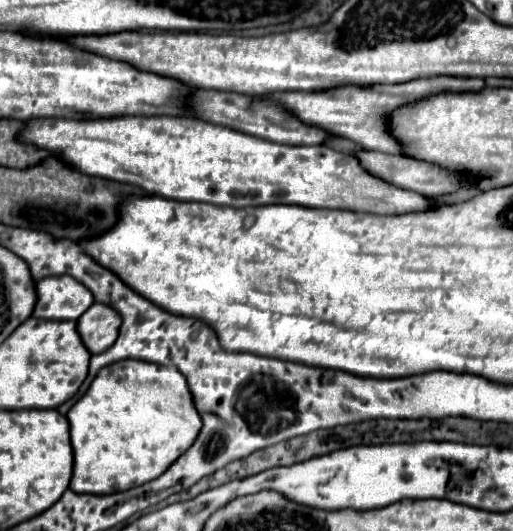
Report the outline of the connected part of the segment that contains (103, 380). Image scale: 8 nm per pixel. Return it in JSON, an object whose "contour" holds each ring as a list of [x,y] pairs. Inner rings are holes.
{"contour":[[[136,359],[100,369],[84,397],[68,411],[68,421],[74,449],[70,489],[96,495],[126,491],[160,477],[202,429],[186,377],[176,367]]]}

